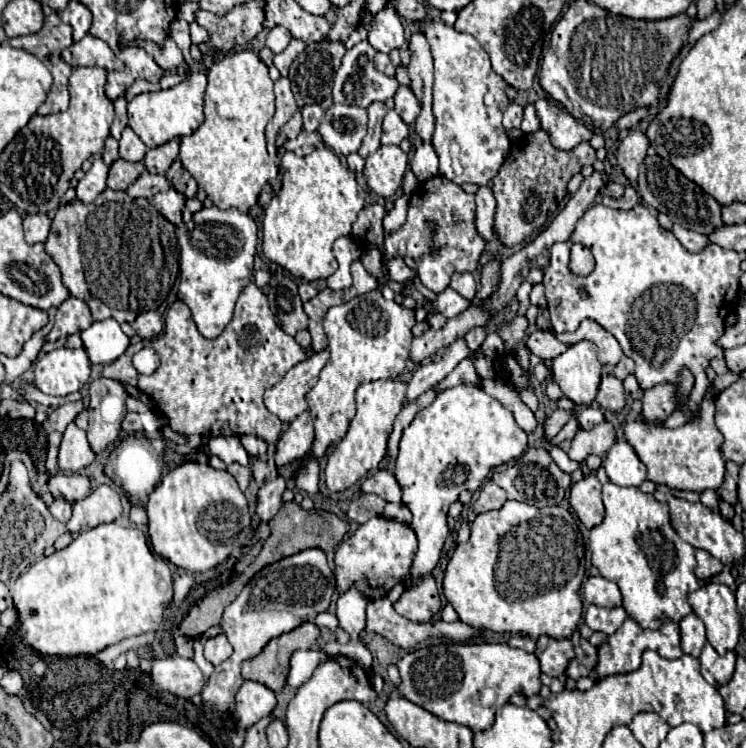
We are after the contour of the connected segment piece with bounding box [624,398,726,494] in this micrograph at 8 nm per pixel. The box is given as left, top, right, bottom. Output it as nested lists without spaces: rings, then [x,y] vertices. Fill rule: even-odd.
[[[706,398],[702,402],[700,420],[684,424],[680,428],[664,428],[662,424],[652,424],[644,420],[632,420],[624,424],[624,438],[640,456],[648,468],[648,480],[664,484],[670,490],[692,490],[704,492],[708,488],[718,490],[724,480],[724,458],[720,452],[720,432],[714,424],[714,400]]]

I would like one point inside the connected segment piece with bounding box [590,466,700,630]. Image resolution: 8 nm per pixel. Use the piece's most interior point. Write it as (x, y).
(636, 547)

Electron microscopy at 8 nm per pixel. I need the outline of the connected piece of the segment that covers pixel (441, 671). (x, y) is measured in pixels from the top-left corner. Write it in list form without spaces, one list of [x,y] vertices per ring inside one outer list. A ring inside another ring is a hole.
[[[458,642],[434,644],[434,646],[424,646],[414,652],[404,654],[396,666],[400,670],[400,680],[402,680],[398,686],[398,692],[406,700],[432,712],[440,720],[468,726],[474,732],[488,730],[492,726],[494,712],[500,706],[508,704],[512,694],[520,694],[520,696],[528,698],[528,696],[538,694],[540,686],[542,686],[540,684],[540,664],[538,664],[536,654],[510,648],[508,644],[488,644],[488,642],[484,642],[484,644],[458,644]],[[490,690],[496,694],[494,700],[490,700]]]

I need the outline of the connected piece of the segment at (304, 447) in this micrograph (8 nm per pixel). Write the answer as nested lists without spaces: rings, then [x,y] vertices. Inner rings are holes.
[[[306,410],[280,436],[274,452],[276,466],[290,466],[296,460],[300,460],[312,446],[312,440],[314,440],[314,426],[312,426],[312,416]]]

